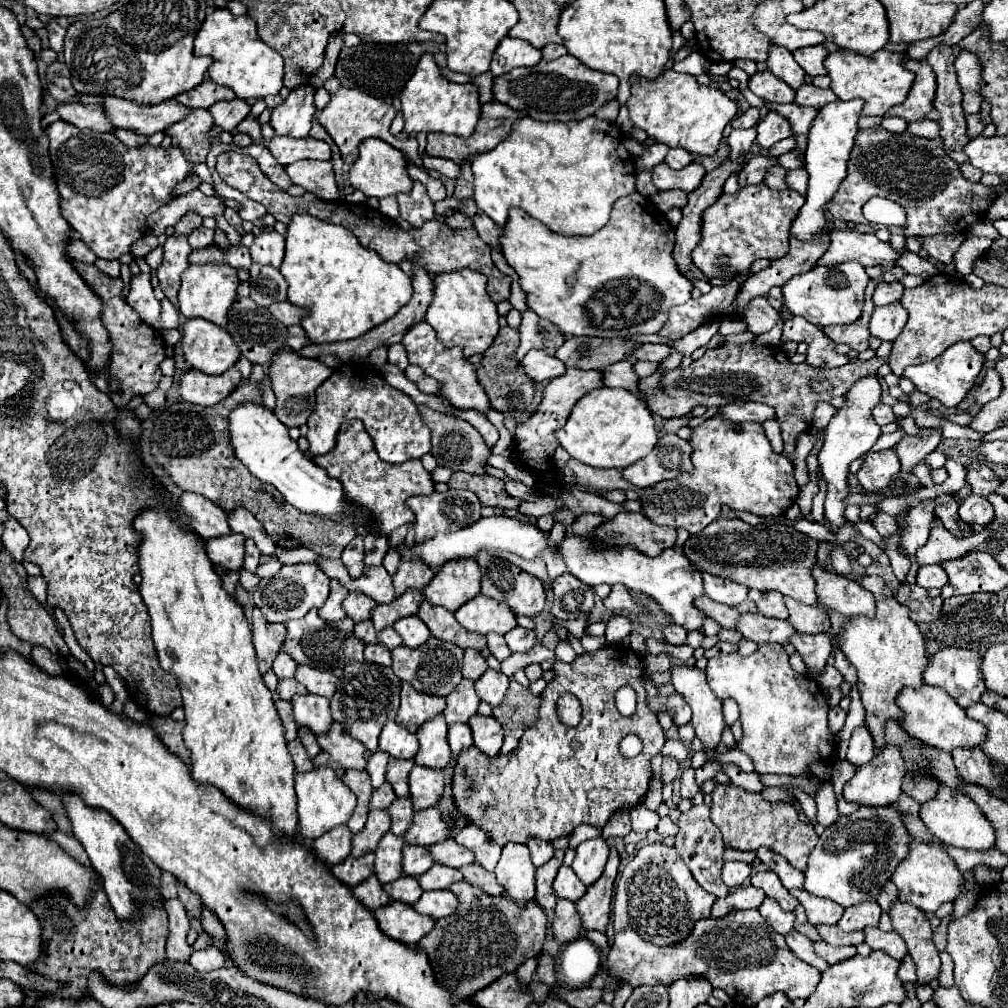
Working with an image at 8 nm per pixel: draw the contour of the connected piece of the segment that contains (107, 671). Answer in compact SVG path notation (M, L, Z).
M105 666L103 668L103 673L106 678L106 682L110 685L115 694L115 700L110 705L109 709L117 714L121 714L123 713L125 701L130 698L129 691L123 679L112 667Z

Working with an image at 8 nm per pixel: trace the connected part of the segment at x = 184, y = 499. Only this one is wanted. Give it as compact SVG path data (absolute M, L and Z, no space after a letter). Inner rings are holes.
M183 493L179 497L179 505L187 513L187 517L191 519L193 529L199 535L203 535L205 539L221 537L221 535L229 535L231 533L227 513L219 505L207 501L203 495Z

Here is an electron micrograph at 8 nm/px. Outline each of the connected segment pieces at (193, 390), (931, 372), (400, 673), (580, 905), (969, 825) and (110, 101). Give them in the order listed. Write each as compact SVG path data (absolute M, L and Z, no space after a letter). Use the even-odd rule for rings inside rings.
M231 367L231 371L225 371L221 375L207 375L203 371L191 369L179 381L181 397L187 403L211 407L211 405L223 401L227 395L231 395L239 387L241 379L243 377L237 367Z
M955 343L943 355L935 357L933 361L907 367L905 377L911 379L919 391L941 401L945 407L957 407L967 397L969 389L975 385L975 379L981 373L983 365L985 365L985 355L975 351L971 343Z
M431 637L427 643L423 643L417 649L411 649L407 645L401 645L397 649L391 651L393 655L393 671L401 681L411 683L417 691L421 693L429 693L429 695L449 695L459 681L463 679L461 675L461 663L463 663L463 649L455 647L453 643L447 641L439 641L435 637Z
M609 841L609 861L603 869L603 875L587 889L587 893L577 901L577 911L581 915L585 929L597 929L605 933L611 913L611 897L613 897L613 881L617 877L619 853L615 845Z
M939 787L937 795L921 805L921 819L929 827L929 831L941 839L945 845L973 849L973 851L989 851L995 849L995 831L981 809L963 793L955 793L949 787Z
M103 97L103 109L115 127L143 135L165 131L179 119L185 119L191 111L189 107L181 107L175 99L167 99L157 105L141 105L119 97Z

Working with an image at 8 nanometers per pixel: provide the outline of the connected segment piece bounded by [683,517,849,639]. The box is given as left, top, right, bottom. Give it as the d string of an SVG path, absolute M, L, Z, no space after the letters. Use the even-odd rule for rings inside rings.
M735 517L735 519L715 519L711 525L705 527L705 531L691 535L683 545L683 553L699 571L731 579L749 589L759 589L761 593L773 589L825 611L833 627L831 639L835 639L839 637L843 625L849 619L841 613L829 611L819 603L819 597L815 593L815 579L811 575L811 569L817 563L817 545L819 545L817 539L797 531L795 527L749 525Z

